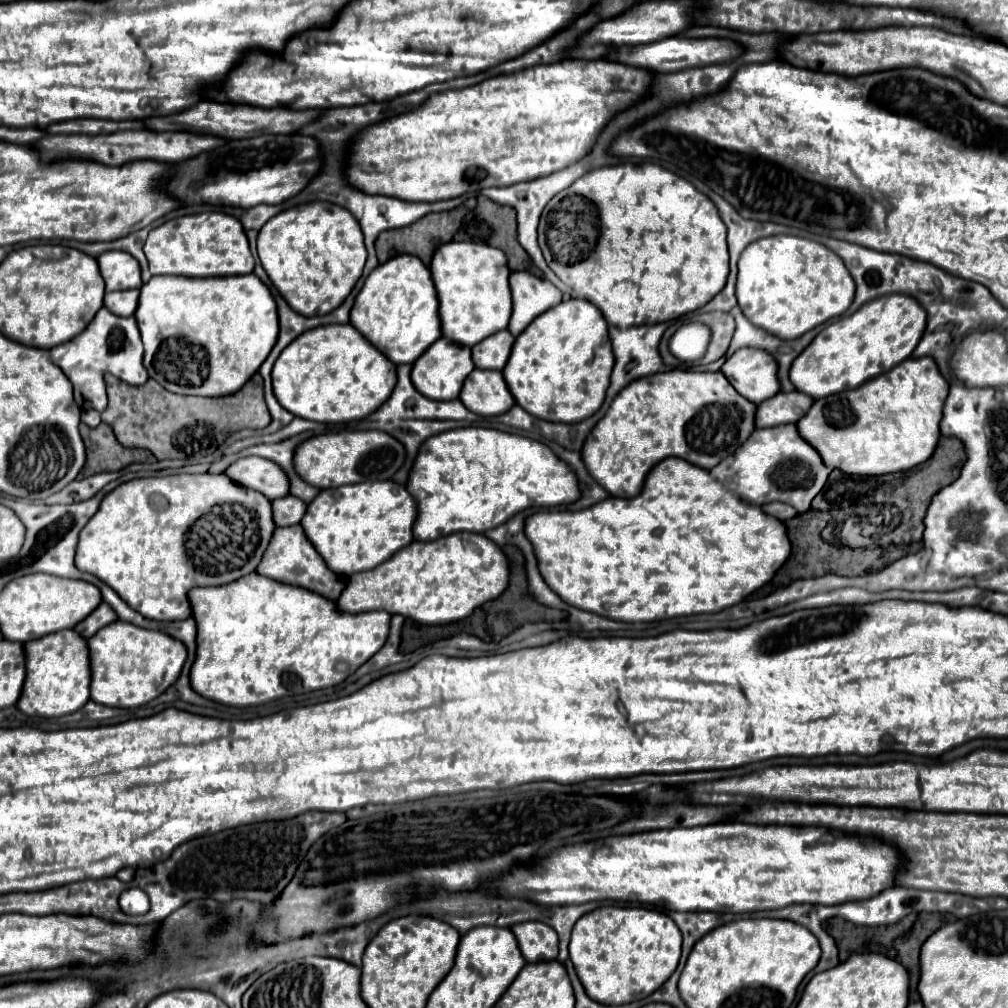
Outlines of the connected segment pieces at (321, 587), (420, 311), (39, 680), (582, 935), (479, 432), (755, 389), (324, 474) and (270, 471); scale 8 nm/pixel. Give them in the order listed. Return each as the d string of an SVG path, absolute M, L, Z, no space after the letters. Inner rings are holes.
M300 525L278 527L274 531L274 537L264 553L264 559L258 565L258 573L264 577L270 577L270 579L276 579L276 581L284 581L290 585L310 589L314 593L320 593L320 595L332 599L332 601L336 601L346 587L346 577L328 569L328 565L324 563L320 553L314 549L314 545L310 543L310 539L306 537L306 533Z
M398 255L378 265L354 301L350 323L392 363L414 363L418 355L442 337L436 287L428 267L412 255Z
M74 629L50 633L26 645L26 681L18 699L18 709L26 715L60 717L82 709L90 701L90 651L88 643Z
M598 907L578 919L570 939L570 961L588 995L598 1003L624 1005L654 993L676 971L682 935L676 923L642 907Z
M466 427L466 429L452 429L452 431L444 431L428 441L422 443L420 453L414 461L414 467L410 471L410 479L408 479L408 491L414 495L414 499L418 501L418 519L414 523L414 539L418 541L432 541L438 537L444 537L448 533L454 531L472 531L472 533L484 533L488 529L498 527L500 523L506 523L510 517L514 517L516 513L528 509L530 505L534 507L556 507L556 505L568 505L574 503L576 499L580 499L580 487L578 487L578 479L576 473L572 471L572 467L568 463L564 463L548 445L538 443L534 439L522 437L522 435L512 435L506 431L496 431L496 429L486 429L486 427Z
M738 349L732 357L726 359L722 373L740 395L756 405L780 391L776 359L762 349Z
M342 431L326 433L304 441L294 455L294 467L298 475L320 489L340 487L348 483L392 479L394 473L406 461L406 447L384 431Z
M244 457L226 469L226 475L236 483L264 493L268 499L288 495L288 477L278 463L262 457Z

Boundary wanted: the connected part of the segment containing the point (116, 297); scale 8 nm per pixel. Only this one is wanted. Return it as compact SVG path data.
M138 289L106 293L106 297L104 297L104 307L110 309L112 313L116 313L116 315L128 317L128 315L134 315L134 313L136 313L138 297L140 297L140 291L138 291Z

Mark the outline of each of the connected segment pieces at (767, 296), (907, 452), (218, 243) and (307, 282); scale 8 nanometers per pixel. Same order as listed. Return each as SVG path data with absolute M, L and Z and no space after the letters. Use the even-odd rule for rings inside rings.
M774 235L754 241L742 251L736 297L750 323L780 339L796 339L840 317L854 299L854 281L842 259L822 243L794 235Z
M932 357L906 359L856 389L816 399L796 427L832 469L848 475L908 471L932 457L940 439L940 419L948 391L950 385Z
M220 211L184 215L152 229L144 253L152 275L184 275L184 277L224 277L246 275L254 269L254 257L242 223Z
M326 201L296 205L272 217L258 233L258 257L288 305L306 317L340 307L362 277L366 263L364 235L350 211Z

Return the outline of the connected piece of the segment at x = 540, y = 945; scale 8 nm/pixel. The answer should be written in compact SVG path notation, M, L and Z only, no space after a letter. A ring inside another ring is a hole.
M518 923L512 927L512 933L516 935L520 951L528 963L552 961L558 957L558 935L546 923Z

